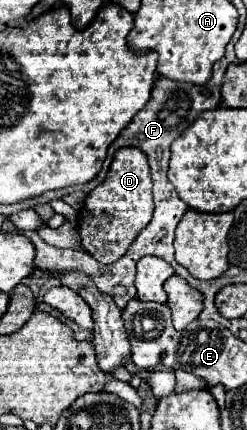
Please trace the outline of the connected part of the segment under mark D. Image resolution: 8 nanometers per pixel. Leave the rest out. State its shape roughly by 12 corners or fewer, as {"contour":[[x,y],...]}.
{"contour":[[120,148],[78,218],[84,250],[120,260],[154,212],[150,166]]}

